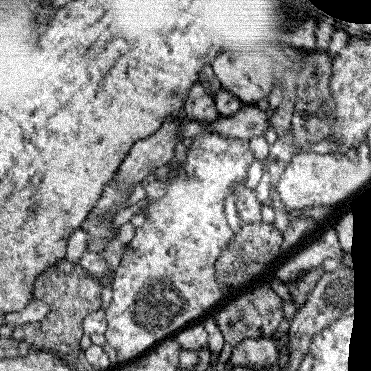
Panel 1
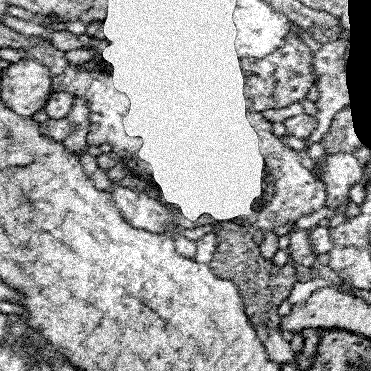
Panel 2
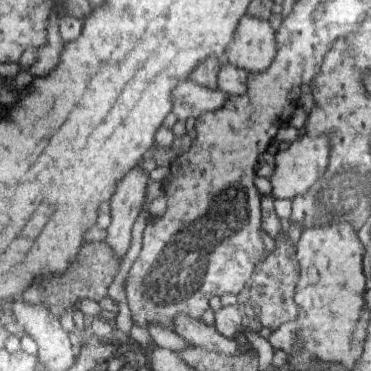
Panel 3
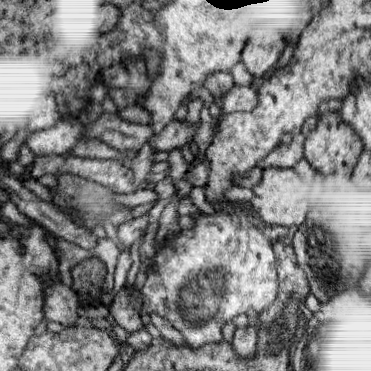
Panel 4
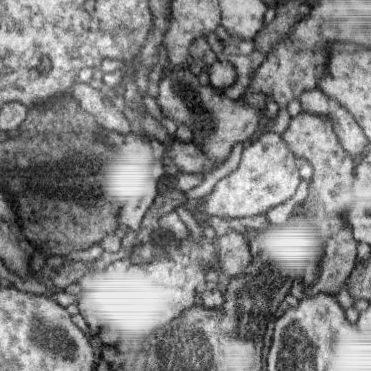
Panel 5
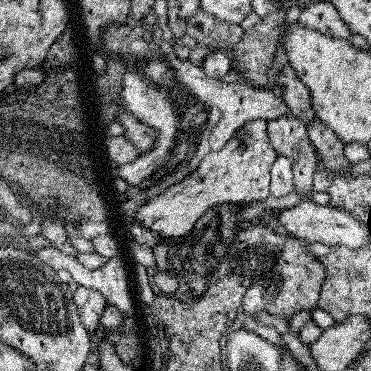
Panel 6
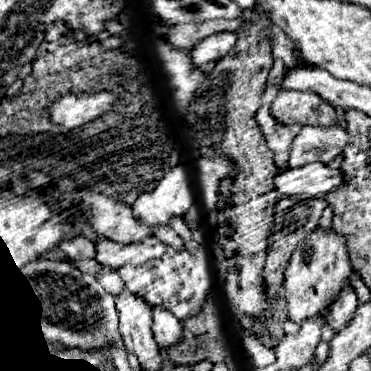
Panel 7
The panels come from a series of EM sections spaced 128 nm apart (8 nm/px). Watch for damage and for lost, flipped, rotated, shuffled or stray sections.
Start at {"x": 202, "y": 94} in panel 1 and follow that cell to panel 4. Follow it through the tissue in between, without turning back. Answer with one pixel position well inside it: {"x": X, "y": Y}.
{"x": 221, "y": 83}

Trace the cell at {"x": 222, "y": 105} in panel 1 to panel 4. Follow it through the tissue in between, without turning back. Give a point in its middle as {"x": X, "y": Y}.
{"x": 242, "y": 99}

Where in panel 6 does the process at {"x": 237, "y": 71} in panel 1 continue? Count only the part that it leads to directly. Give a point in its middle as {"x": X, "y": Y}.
{"x": 231, "y": 0}

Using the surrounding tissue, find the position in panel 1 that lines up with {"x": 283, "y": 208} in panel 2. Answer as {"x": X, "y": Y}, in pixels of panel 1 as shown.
{"x": 124, "y": 338}

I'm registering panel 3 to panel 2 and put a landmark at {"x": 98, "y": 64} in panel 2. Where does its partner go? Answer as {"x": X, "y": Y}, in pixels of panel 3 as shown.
{"x": 280, "y": 121}

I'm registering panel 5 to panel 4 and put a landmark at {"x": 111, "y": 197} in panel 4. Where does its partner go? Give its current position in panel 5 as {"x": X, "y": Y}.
{"x": 94, "y": 167}

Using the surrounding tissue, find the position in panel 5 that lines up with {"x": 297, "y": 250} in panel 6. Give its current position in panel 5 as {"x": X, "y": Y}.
{"x": 325, "y": 251}

